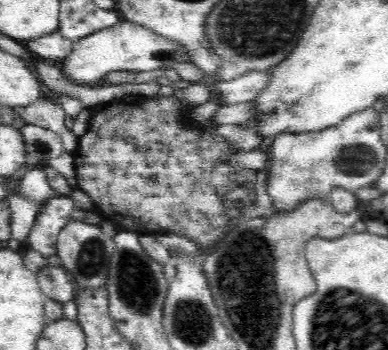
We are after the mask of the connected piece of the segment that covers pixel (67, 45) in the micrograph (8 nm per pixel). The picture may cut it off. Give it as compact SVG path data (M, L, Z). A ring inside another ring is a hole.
M51 32L40 38L29 40L24 46L42 61L64 60L73 49L75 41L67 39L61 32Z

